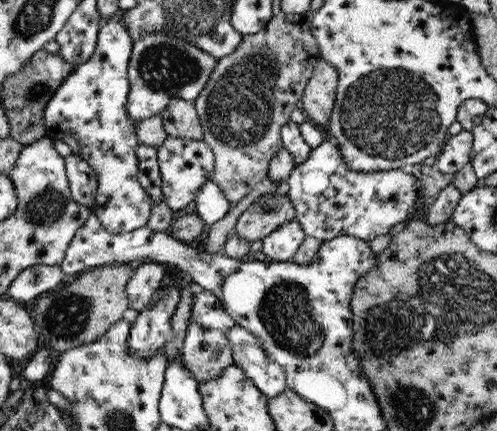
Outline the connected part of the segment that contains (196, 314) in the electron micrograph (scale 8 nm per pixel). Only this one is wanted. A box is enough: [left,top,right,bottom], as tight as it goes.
[191,289,234,332]

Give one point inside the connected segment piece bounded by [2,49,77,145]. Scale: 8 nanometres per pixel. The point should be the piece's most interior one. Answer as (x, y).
(25, 94)

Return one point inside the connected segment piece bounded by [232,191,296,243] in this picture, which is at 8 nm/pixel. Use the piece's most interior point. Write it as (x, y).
(270, 211)

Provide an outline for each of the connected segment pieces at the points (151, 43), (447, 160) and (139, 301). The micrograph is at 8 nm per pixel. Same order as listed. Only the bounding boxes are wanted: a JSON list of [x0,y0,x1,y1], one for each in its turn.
[[126,31,218,121],[435,131,473,174],[126,262,165,311]]

